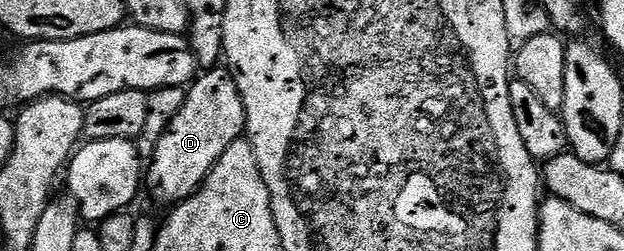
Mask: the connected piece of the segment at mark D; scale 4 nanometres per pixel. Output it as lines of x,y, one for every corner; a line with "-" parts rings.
222,66
203,71
189,85
184,106
180,106
180,114
172,118
168,130
164,130
156,146
154,155
149,157
148,171
144,176
148,192
150,188
151,194
162,204
170,204
169,206
181,204
206,183
206,175
214,168
214,163
222,157
224,150
228,150
228,146
232,146
232,142
243,139
245,131
246,111
235,73

